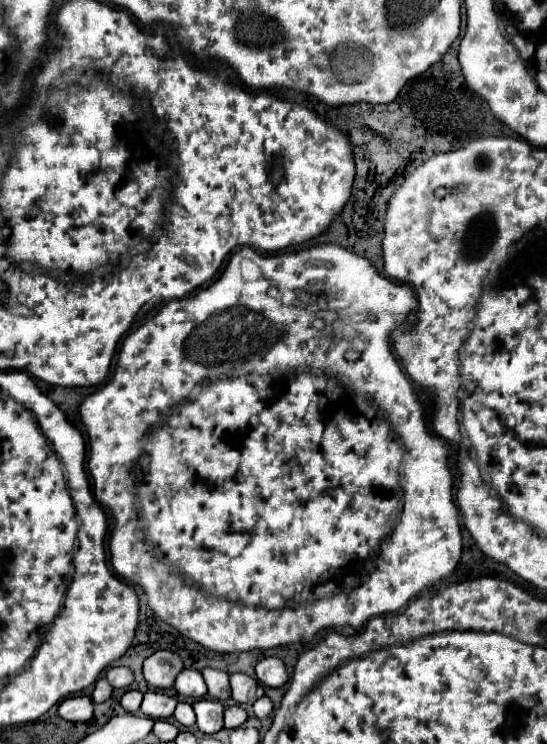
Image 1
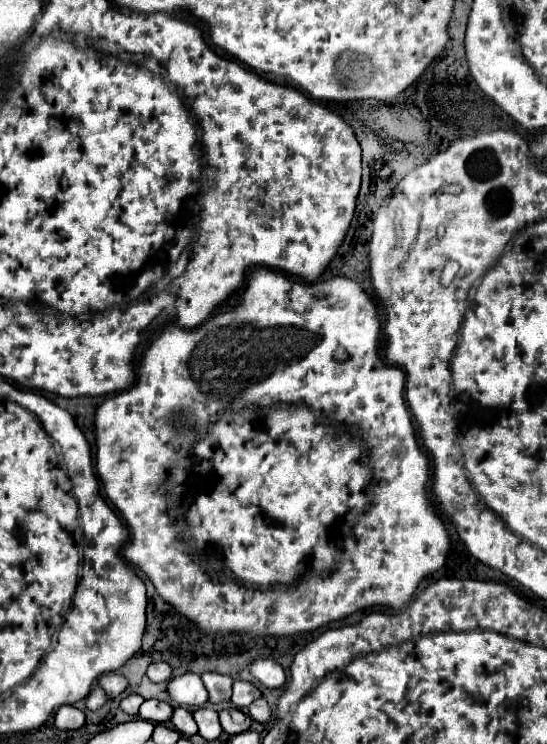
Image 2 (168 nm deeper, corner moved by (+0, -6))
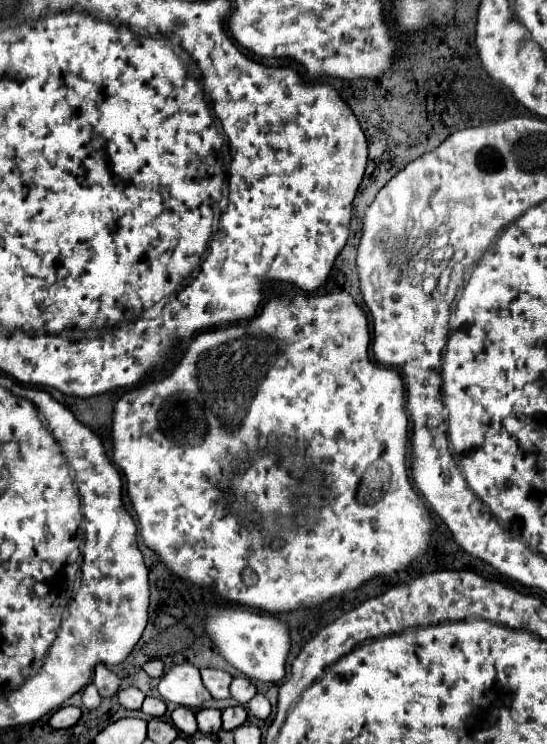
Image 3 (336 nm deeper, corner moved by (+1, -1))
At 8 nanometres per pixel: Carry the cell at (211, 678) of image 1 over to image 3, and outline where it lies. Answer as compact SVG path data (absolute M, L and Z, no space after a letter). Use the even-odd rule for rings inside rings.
M204 668L200 670L200 674L212 698L230 698L230 682L232 682L230 674L216 668Z

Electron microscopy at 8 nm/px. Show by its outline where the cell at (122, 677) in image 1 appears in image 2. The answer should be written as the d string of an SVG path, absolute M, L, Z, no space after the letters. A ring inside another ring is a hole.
M107 673L99 677L99 685L103 687L103 691L107 693L107 697L117 697L125 691L127 687L127 679L119 673Z

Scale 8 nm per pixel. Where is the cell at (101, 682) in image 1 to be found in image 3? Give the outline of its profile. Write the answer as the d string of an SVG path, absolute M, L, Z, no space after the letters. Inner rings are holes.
M88 684L88 686L84 688L84 692L82 692L82 702L84 702L84 706L86 706L88 710L94 710L94 708L100 706L100 694L98 694L98 690L96 690L94 684Z

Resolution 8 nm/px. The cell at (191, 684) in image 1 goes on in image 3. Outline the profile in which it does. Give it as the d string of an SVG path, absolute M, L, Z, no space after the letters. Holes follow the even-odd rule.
M188 662L170 668L160 678L158 692L164 702L174 702L186 708L198 708L212 698L206 686L202 684L198 668Z

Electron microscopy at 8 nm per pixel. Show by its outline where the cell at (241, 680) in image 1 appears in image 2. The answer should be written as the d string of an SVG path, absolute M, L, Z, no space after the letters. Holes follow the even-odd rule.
M235 681L233 683L233 697L231 697L231 703L237 707L237 709L247 709L255 699L261 697L261 691L249 683L249 681Z

